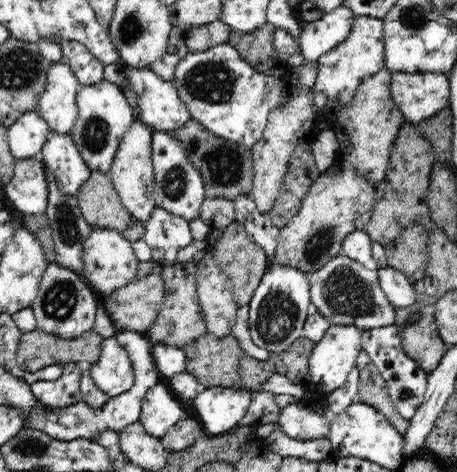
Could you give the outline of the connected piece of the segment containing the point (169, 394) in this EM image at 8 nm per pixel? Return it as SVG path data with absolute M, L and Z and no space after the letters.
M157 383L147 391L142 402L140 421L150 435L161 437L172 431L177 421L185 418L185 410L170 387Z

